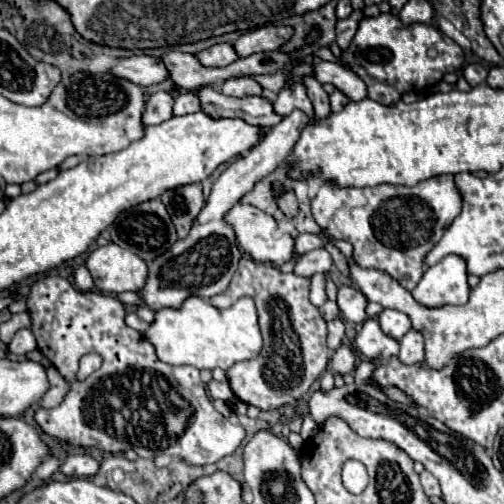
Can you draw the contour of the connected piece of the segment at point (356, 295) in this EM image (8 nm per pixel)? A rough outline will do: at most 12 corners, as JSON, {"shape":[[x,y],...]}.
{"shape":[[339,286],[337,304],[345,320],[367,320],[367,298],[353,286]]}

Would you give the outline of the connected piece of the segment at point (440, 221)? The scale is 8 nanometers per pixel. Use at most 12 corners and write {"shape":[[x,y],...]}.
{"shape":[[453,174],[311,200],[353,260],[413,290],[461,214]]}

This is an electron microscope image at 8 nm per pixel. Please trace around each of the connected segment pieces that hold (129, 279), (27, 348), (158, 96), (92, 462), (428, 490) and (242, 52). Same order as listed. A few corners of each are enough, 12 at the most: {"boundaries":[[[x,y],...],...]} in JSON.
{"boundaries":[[[95,248],[85,266],[109,294],[141,292],[149,276],[137,254]],[[27,328],[17,330],[9,350],[17,356],[37,348]],[[155,92],[147,100],[147,126],[173,118],[173,96]],[[73,454],[61,464],[67,476],[93,476],[99,462],[89,454]],[[421,472],[421,486],[429,498],[441,496],[437,478]],[[267,24],[239,36],[239,56],[279,50],[293,36],[291,26]]]}

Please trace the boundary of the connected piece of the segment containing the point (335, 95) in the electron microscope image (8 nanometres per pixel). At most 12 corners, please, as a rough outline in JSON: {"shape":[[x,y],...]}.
{"shape":[[335,89],[329,96],[331,112],[340,112],[349,102]]}

